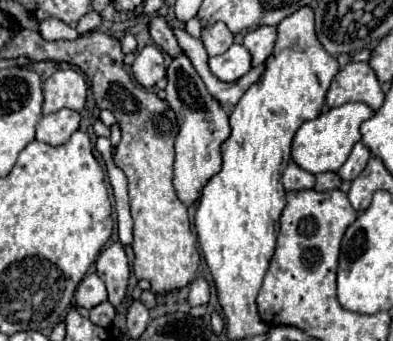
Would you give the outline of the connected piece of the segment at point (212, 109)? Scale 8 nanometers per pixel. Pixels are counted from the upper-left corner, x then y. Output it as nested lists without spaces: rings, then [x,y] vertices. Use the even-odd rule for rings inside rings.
[[[186,55],[172,59],[168,71],[166,101],[176,113],[180,133],[176,137],[176,161],[174,161],[174,189],[178,199],[190,207],[200,201],[204,185],[222,169],[222,143],[230,137],[230,123],[224,107],[208,93],[200,75],[192,67]]]

